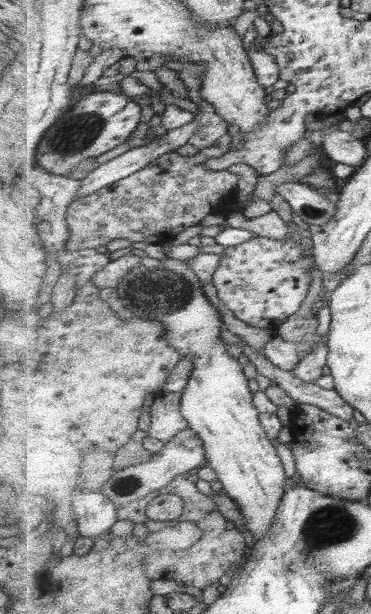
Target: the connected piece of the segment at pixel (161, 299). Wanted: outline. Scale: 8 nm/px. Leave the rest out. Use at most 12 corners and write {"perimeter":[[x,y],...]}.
{"perimeter":[[188,261],[117,288],[195,369],[181,413],[257,541],[287,474]]}

